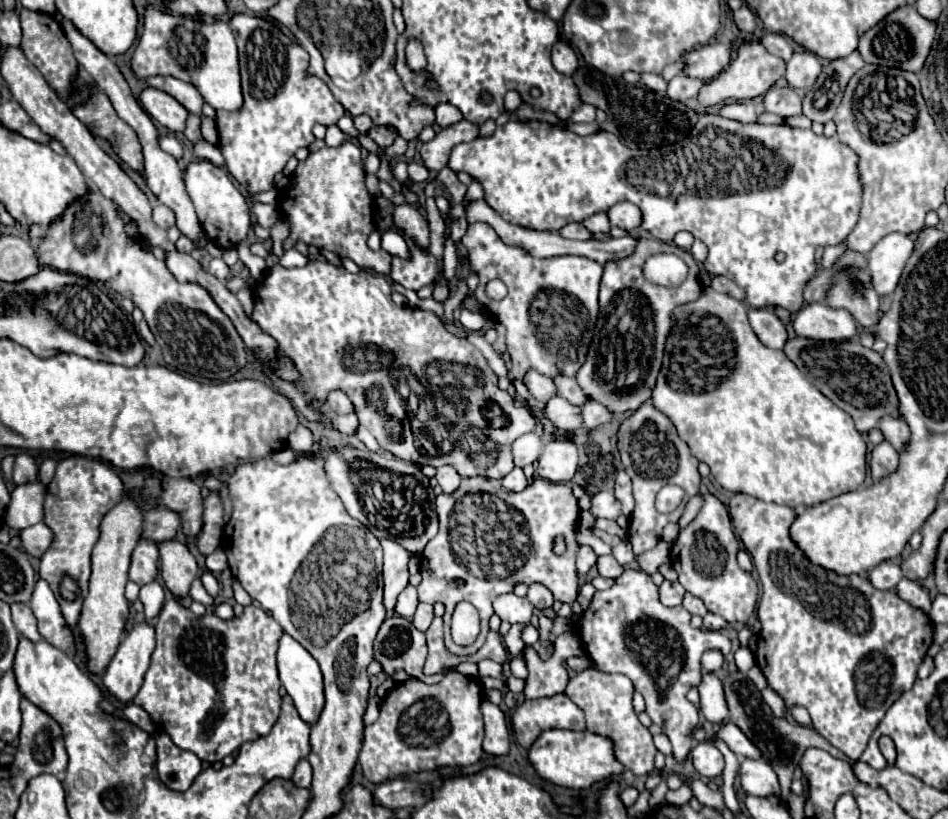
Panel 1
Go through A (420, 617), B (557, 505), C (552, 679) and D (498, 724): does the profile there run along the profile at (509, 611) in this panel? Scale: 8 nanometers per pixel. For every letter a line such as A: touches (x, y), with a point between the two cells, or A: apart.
A: apart
B: touches (496, 597)
C: apart
D: apart

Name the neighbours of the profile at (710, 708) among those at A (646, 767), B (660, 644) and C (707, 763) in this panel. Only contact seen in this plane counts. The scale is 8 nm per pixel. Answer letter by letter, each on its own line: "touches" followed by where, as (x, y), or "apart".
A: apart
B: touches (700, 713)
C: apart

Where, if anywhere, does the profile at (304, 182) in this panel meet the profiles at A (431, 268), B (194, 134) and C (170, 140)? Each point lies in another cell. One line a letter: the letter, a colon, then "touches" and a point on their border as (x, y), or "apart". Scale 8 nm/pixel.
A: touches (390, 266)
B: apart
C: apart

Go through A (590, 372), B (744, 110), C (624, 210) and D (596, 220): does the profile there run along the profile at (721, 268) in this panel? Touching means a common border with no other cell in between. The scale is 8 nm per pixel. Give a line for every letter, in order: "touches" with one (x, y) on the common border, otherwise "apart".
A: touches (657, 239)
B: touches (736, 119)
C: touches (635, 205)
D: touches (591, 215)

